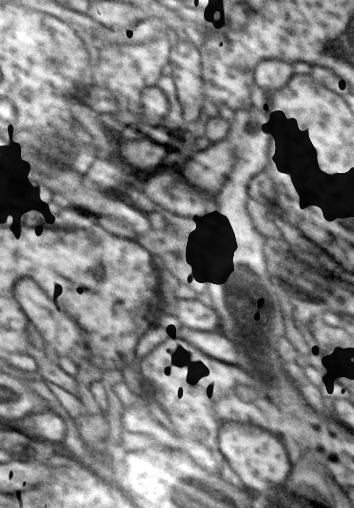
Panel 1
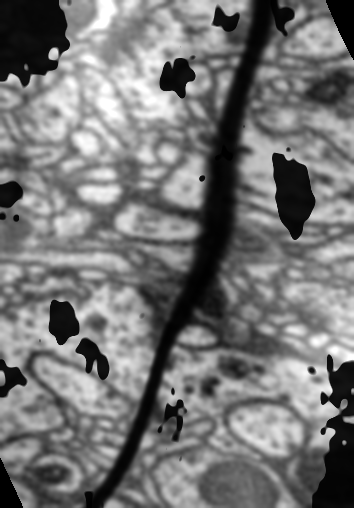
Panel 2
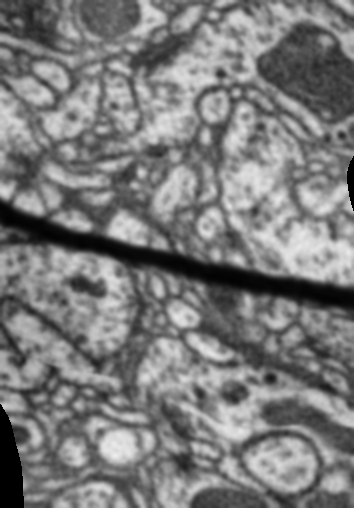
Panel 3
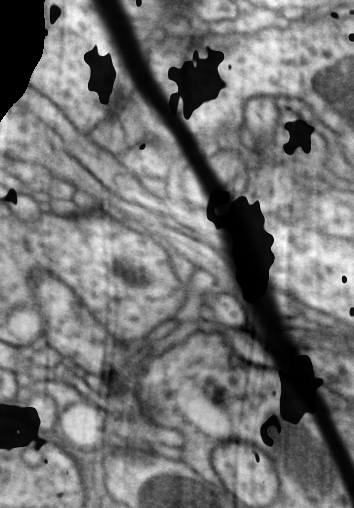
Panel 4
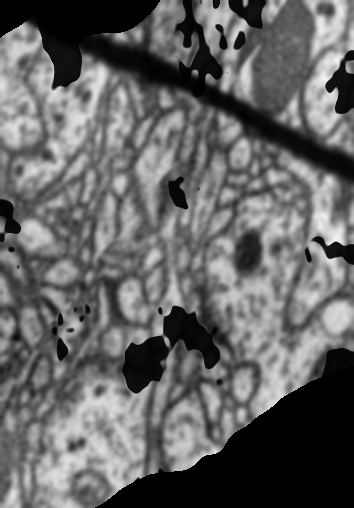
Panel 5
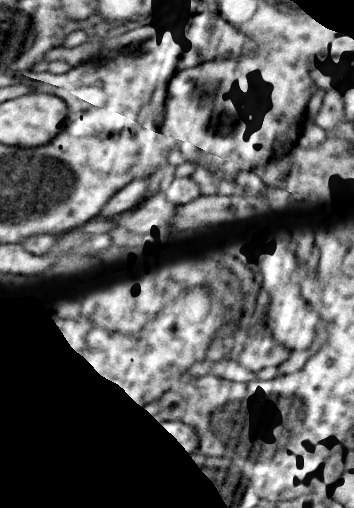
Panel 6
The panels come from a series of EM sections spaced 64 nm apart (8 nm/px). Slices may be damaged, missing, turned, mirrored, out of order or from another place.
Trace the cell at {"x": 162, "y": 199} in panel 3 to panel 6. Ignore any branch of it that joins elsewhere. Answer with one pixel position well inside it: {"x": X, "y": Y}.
{"x": 290, "y": 322}

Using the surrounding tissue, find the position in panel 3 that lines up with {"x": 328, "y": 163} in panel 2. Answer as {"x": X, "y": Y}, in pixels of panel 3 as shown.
{"x": 346, "y": 247}

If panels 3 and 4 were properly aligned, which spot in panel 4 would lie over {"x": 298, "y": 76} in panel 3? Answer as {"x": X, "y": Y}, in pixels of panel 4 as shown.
{"x": 352, "y": 92}

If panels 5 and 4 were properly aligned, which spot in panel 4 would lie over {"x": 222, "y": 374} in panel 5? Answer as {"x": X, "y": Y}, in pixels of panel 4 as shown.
{"x": 46, "y": 197}

